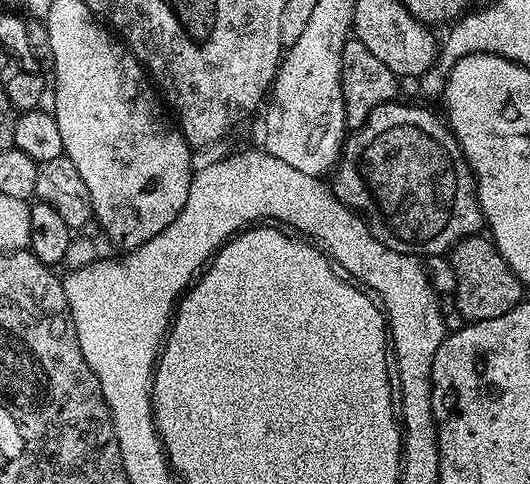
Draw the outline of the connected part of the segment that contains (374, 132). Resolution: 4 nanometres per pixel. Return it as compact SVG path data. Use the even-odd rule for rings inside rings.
M392 102L382 104L369 114L361 128L344 139L329 183L331 191L345 206L363 217L373 238L389 250L410 252L420 258L450 253L459 240L482 233L483 211L475 193L475 176L459 145L459 139L442 119L427 108Z

